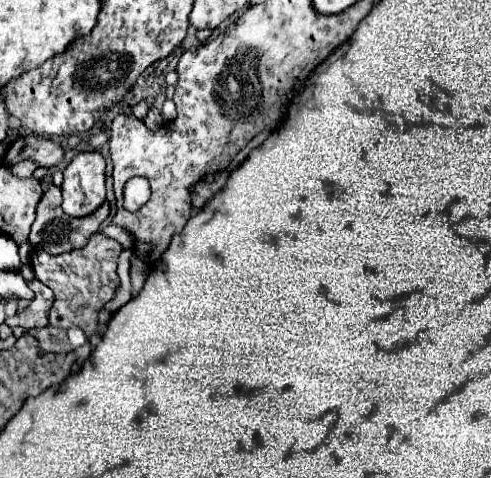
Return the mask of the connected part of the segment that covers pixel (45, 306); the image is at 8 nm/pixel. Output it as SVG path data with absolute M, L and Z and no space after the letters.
M31 281L29 287L35 291L35 299L29 303L29 307L15 315L15 317L9 317L5 323L9 327L23 327L23 329L33 329L33 327L47 327L49 325L49 309L53 305L53 291L39 283L39 281Z

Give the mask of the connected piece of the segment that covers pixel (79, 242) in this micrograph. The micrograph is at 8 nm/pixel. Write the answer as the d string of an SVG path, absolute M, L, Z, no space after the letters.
M53 185L53 187L49 187L49 191L45 191L45 195L41 197L41 201L37 205L37 217L31 225L29 241L33 247L45 247L45 251L49 251L51 255L61 255L61 253L67 253L73 249L81 249L89 241L89 237L99 231L101 223L107 217L109 217L109 203L103 203L95 213L91 213L83 219L73 219L73 217L65 215L61 209L61 187Z

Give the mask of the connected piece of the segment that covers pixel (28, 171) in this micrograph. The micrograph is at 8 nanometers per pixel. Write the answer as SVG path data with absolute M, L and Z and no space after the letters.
M21 161L21 163L11 167L11 173L15 177L31 177L35 169L37 169L37 163L33 163L33 161Z

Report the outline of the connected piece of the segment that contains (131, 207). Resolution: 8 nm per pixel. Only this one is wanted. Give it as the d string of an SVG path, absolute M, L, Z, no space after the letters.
M133 177L125 185L125 209L135 213L139 211L151 197L149 181L145 177Z

